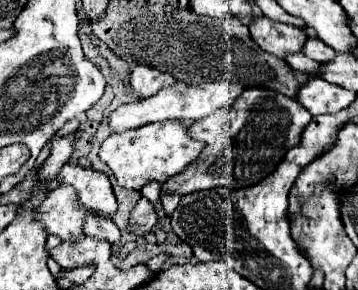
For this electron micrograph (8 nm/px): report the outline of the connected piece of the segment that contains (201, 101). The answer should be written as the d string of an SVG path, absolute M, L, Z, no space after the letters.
M220 79L220 81L204 81L204 83L196 83L196 85L190 85L190 83L174 83L170 87L166 87L164 91L158 91L154 97L148 97L148 99L142 99L142 101L134 101L134 103L128 103L128 105L122 105L118 107L112 115L110 115L110 125L112 125L112 131L114 133L120 133L120 131L126 131L126 129L134 129L134 127L140 127L140 125L146 125L146 123L152 123L152 121L166 121L166 119L178 119L178 121L198 121L202 117L208 117L212 115L214 111L222 109L222 107L228 107L232 105L240 93L244 91L246 87L242 83L234 83L234 81L228 81L228 79Z

